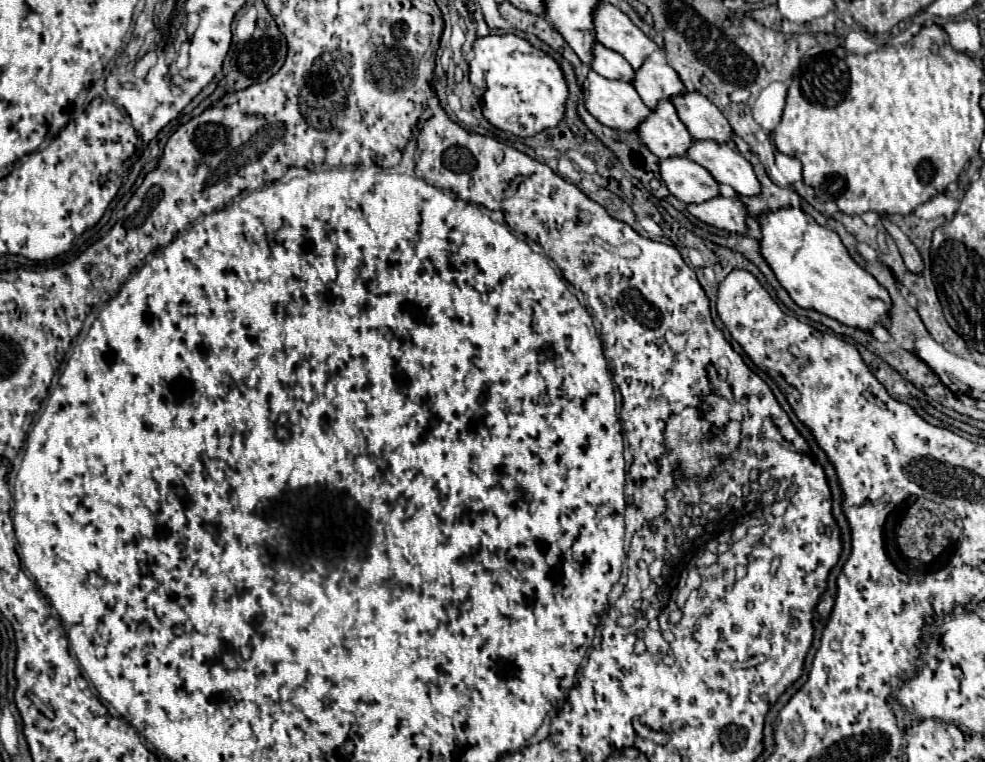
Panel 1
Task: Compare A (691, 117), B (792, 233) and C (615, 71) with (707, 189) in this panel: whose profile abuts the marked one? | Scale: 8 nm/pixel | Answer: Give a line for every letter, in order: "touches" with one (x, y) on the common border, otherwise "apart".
A: apart
B: apart
C: apart

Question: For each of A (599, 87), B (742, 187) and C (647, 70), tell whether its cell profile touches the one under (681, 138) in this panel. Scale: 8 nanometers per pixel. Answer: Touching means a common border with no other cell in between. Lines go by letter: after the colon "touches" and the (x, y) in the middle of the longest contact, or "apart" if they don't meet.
A: touches (641, 120)
B: touches (688, 145)
C: touches (658, 100)

